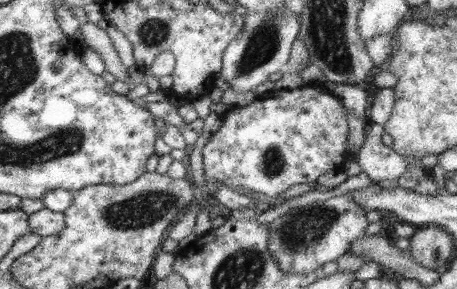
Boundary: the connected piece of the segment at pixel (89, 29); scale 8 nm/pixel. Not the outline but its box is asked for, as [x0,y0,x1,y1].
[79,22,134,88]

